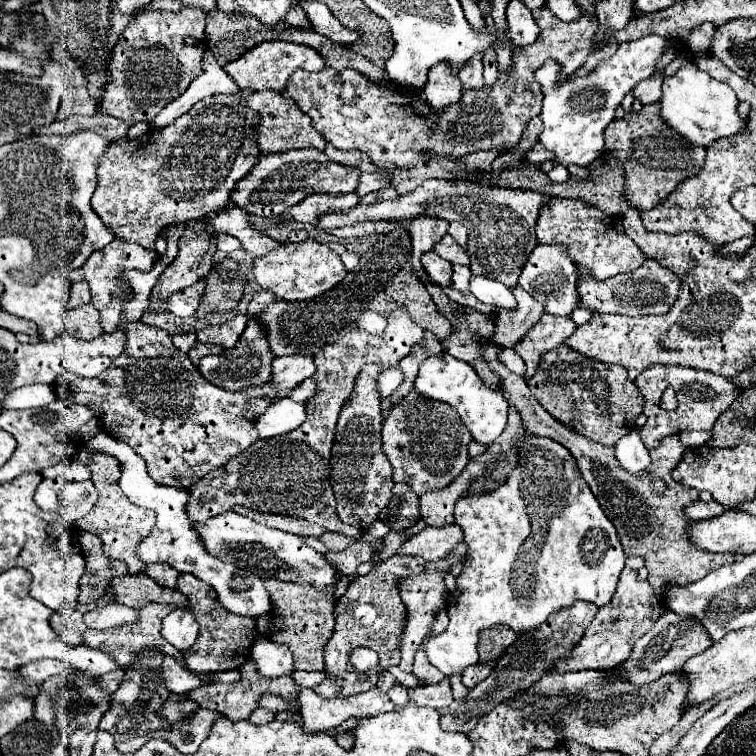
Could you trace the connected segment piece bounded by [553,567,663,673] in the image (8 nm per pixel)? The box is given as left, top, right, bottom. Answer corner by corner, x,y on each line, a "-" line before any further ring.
625,567
619,577
613,601
609,601
609,605
599,609
599,613
587,627
585,635
581,637
579,645
573,649
571,657
565,661
559,661
553,671
569,673
569,671
583,671
583,669
595,669
595,671
613,669
619,661
627,659
635,641
639,637
643,637
653,627
653,623
661,617
661,613
663,613
663,603
661,602
661,597
655,595
655,591
647,583
647,579
639,579
637,569

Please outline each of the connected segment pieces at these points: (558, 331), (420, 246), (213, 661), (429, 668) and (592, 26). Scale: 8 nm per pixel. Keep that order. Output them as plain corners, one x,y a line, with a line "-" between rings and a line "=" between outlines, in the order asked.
545,313
539,323
535,323
527,335
513,347
517,355
525,361
525,379
531,379
537,371
541,357
553,347
561,345
575,331
571,317
555,317
=
413,217
409,225
409,235
413,243
413,271
417,277
423,277
423,265
421,265
421,255
427,251
433,251
433,245
447,233
449,221
439,219
439,217
=
179,575
177,591
181,591
189,599
191,613
195,615
200,626
197,643
183,653
187,667
195,673
217,673
217,671
239,669
249,659
255,641
255,619
233,615
221,609
221,605
217,605
217,593
213,593
209,585
205,585
193,575
=
419,649
419,653
415,655
415,663
413,663
413,675
417,677
417,679
421,679
423,683
437,683
437,681
441,681
445,675
441,675
433,665
429,665
429,661
427,661
427,657
423,657
425,653
=
545,5
533,11
533,19
539,27
539,37
533,45
513,49
511,71
499,73
495,85
483,85
477,93
463,93
461,101
457,101
457,105
449,105
449,109
431,109
433,113
427,117
421,117
413,111
419,95
425,95
423,89
387,89
353,69
335,71
333,67
325,67
317,73
305,73
305,69
297,69
281,93
283,97
295,101
297,107
311,117
311,125
323,133
333,147
345,151
359,149
369,155
371,163
381,169
381,175
361,174
356,193
359,197
371,191
377,193
391,185
395,171
415,167
419,157
429,161
431,151
437,157
457,159
479,149
501,147
507,151
519,143
525,125
541,111
543,91
533,77
535,71
551,59
561,67
559,83
569,79
569,75
591,55
593,37
599,27
597,19
593,21
585,15
565,23

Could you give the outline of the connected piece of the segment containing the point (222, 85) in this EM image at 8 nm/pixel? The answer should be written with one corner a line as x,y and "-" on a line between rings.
189,39
189,45
197,45
197,47
205,49
205,53
203,53
203,73
199,77
195,77
193,85
189,85
189,89
179,99
171,101
169,105
165,105
161,109
161,113
153,119
151,129
163,129
165,125
169,125
177,117
181,117
181,113
187,113
191,109
191,105
195,105
197,101
205,99
205,97
243,93
241,87
235,85
235,81
223,71
223,67
217,63
213,53
209,53
207,41

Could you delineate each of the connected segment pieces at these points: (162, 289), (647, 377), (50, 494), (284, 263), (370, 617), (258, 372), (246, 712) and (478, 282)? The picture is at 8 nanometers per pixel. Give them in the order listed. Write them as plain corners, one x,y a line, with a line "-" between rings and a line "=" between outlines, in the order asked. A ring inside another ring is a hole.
195,223
195,225
191,225
191,227
185,231
185,235
181,237
181,241
179,241
179,253
177,253
175,261
159,275
159,281
155,283
155,287
153,287
153,291
151,291
149,311
153,311
153,313
157,313
157,311
167,311
167,301
169,301
167,297
169,297
169,295
177,293
179,289
185,289
185,287
193,285
197,279
205,277
205,275
213,269
215,237
203,235
201,229
203,229
203,225
197,227
197,223
=
653,365
641,377
635,379
641,395
645,397
645,407
643,413
647,415
647,423
641,429
641,441
647,449
655,449
663,437
667,435
679,435
683,431
711,431
713,423
717,417
729,409
729,405
735,401
735,397
741,393
729,379
715,375
715,373
705,373
703,369
689,369
681,365
-
667,387
673,387
679,399
679,407
675,411
665,411
657,403
=
83,441
83,447
79,449
79,453
70,457
69,473
65,471
59,477
45,477
43,475
44,481
37,487
37,505
41,509
45,509
45,511
57,511
59,509
59,495
65,489
65,485
68,482
79,482
90,479
95,483
99,499
93,505
93,509
89,511
89,515
83,517
83,519
79,519
76,525
79,529
83,529
83,531
89,531
89,533
97,535
103,541
105,557
109,557
109,559
121,559
121,561
129,563
131,559
137,557
137,545
145,537
149,537
151,527
155,525
155,513
149,511
149,509
141,509
141,507
133,505
123,495
123,491
117,485
117,481
119,481
119,463
117,463
117,459
113,459
109,455
101,455
101,453
89,455
85,451
85,444
85,441
=
307,239
301,243
281,245
273,253
255,259
253,275
255,275
255,281
263,289
273,291
277,299
305,301
305,299
319,297
325,291
333,289
347,275
347,271
335,251
331,251
325,243
319,243
315,239
=
395,555
349,585
347,593
335,603
335,629
331,641
325,645
325,680
313,687
315,693
325,698
349,697
376,687
379,669
369,669
361,673
353,669
349,661
349,655
357,647
373,649
385,669
389,669
391,665
399,665
401,633
405,627
405,603
399,597
397,581
401,581
401,577
419,574
423,569
421,563
421,557
=
249,319
243,335
237,341
237,345
233,349
225,349
221,355
203,357
199,371
207,381
219,385
221,389
243,391
243,389
253,387
253,385
263,385
271,379
271,361
273,359
275,357
273,357
269,345
265,341
265,329
257,321
=
245,663
241,669
241,679
237,683
209,683
209,685
201,685
193,691
189,691
185,695
185,699
197,703
199,707
217,711
233,721
239,719
249,719
249,715
259,707
259,699
263,695
277,695
277,697
285,697
289,701
289,705
293,705
293,713
299,713
299,705
297,705
297,689
299,685
295,685
295,681
291,677
277,677
277,679
265,679
261,675
257,675
253,663
=
471,277
471,293
481,303
495,305
499,309
509,309
509,311
517,309
517,301
515,301
513,293
499,281
493,281
487,277

